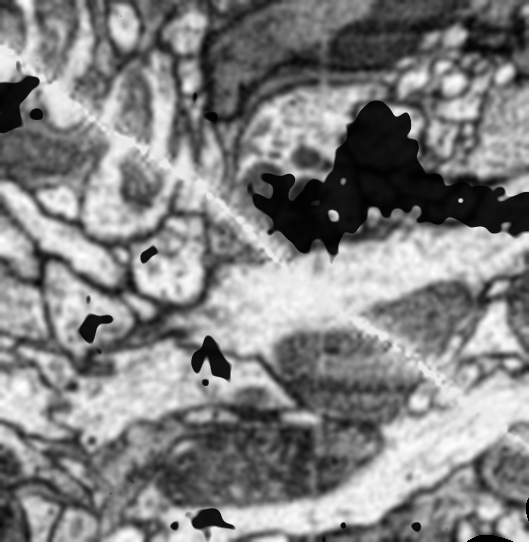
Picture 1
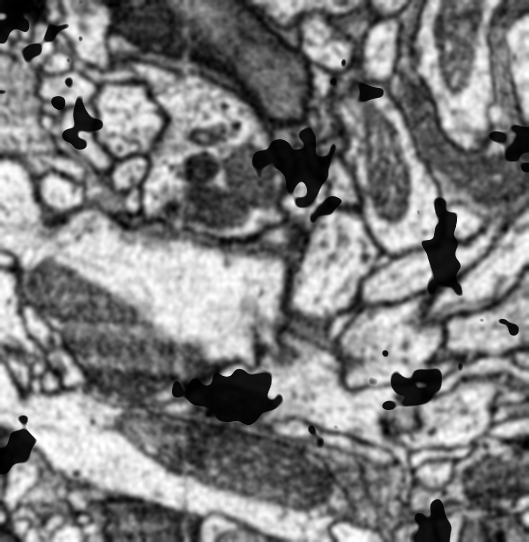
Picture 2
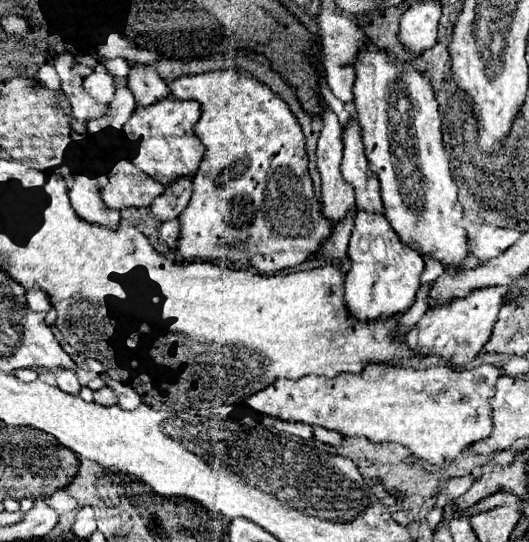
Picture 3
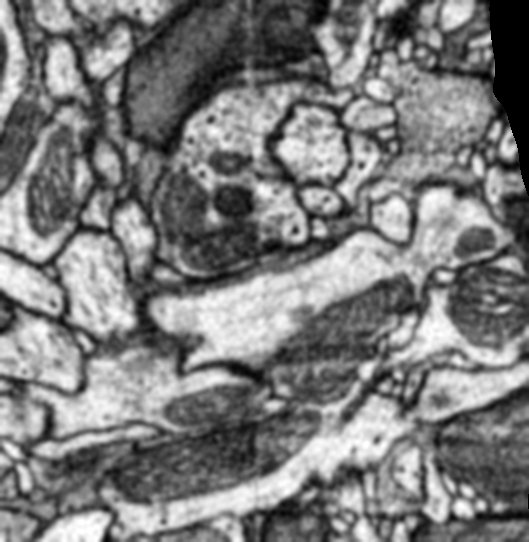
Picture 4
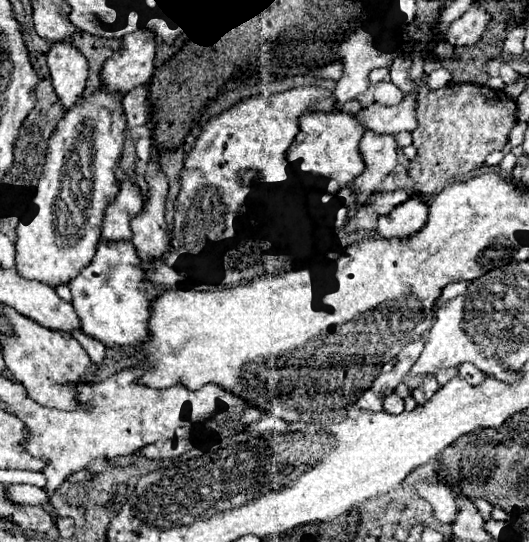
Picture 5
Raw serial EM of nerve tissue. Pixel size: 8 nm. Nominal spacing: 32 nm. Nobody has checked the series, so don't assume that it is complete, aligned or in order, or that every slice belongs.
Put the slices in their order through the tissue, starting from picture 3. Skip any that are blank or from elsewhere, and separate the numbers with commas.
3, 1, 5, 2, 4

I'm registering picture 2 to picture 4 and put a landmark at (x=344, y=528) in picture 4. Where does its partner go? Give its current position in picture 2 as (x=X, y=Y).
(x=89, y=531)

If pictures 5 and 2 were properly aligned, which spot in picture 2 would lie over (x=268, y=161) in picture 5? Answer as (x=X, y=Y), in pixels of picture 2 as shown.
(x=182, y=125)

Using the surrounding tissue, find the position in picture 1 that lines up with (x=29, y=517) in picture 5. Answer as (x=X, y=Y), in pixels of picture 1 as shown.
(x=64, y=487)

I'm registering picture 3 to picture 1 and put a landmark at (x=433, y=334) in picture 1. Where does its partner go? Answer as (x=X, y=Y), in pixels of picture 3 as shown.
(x=99, y=348)

